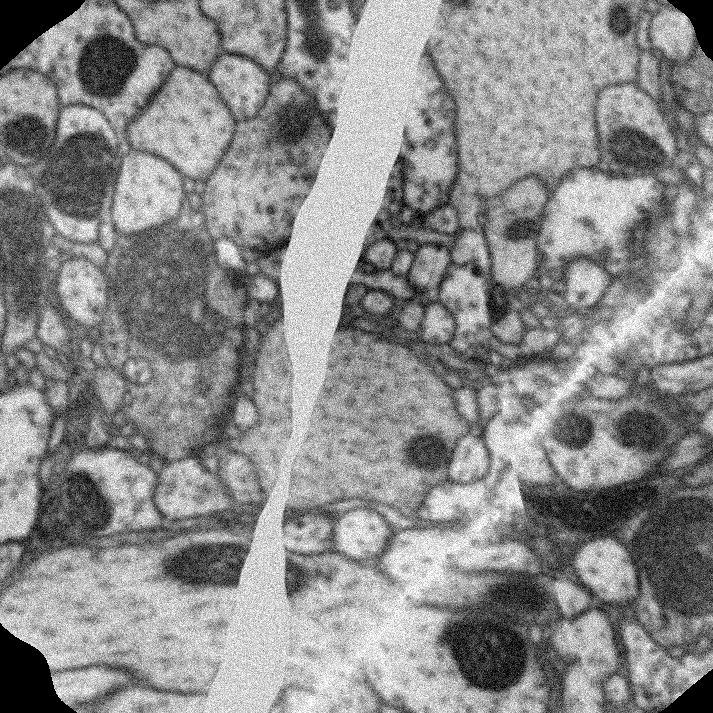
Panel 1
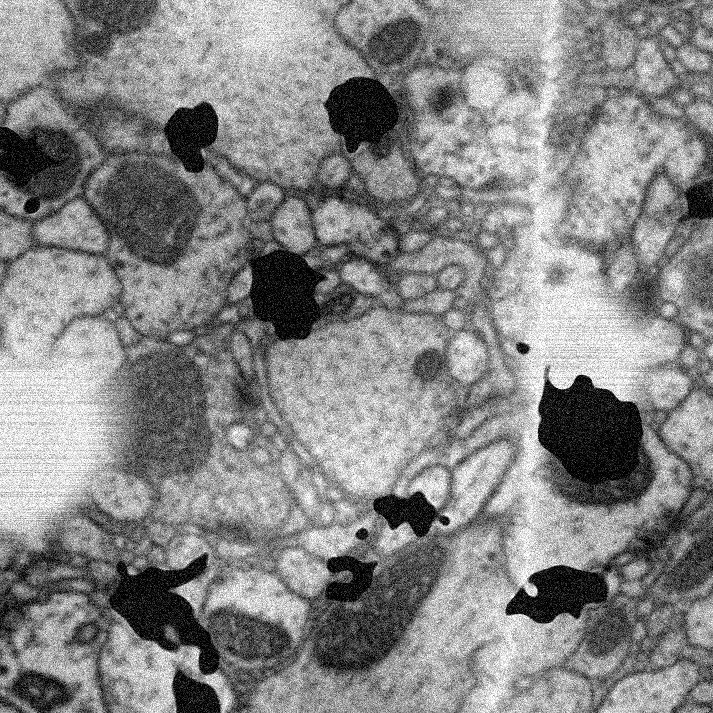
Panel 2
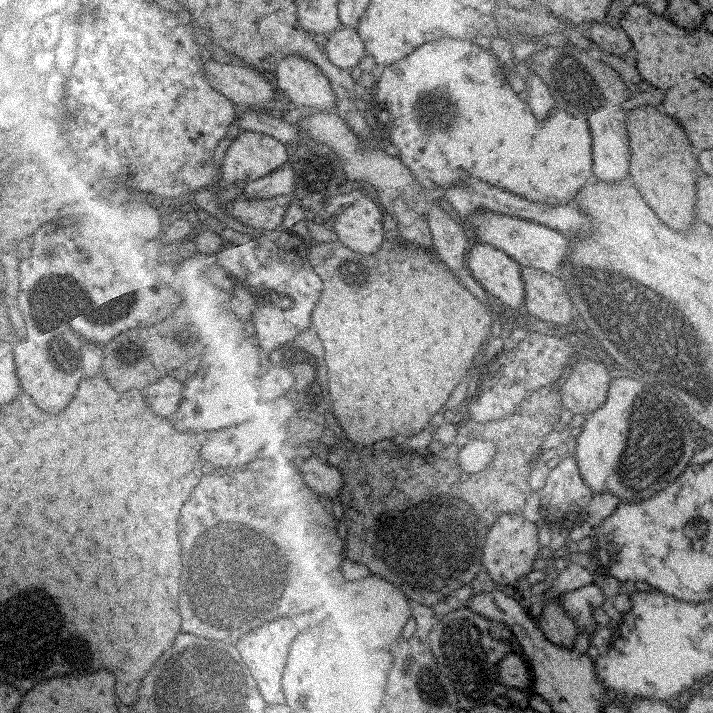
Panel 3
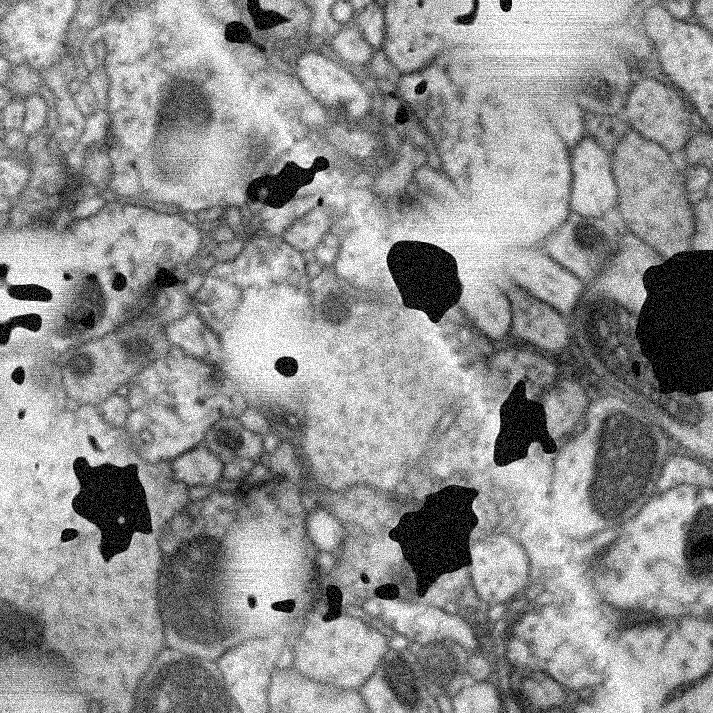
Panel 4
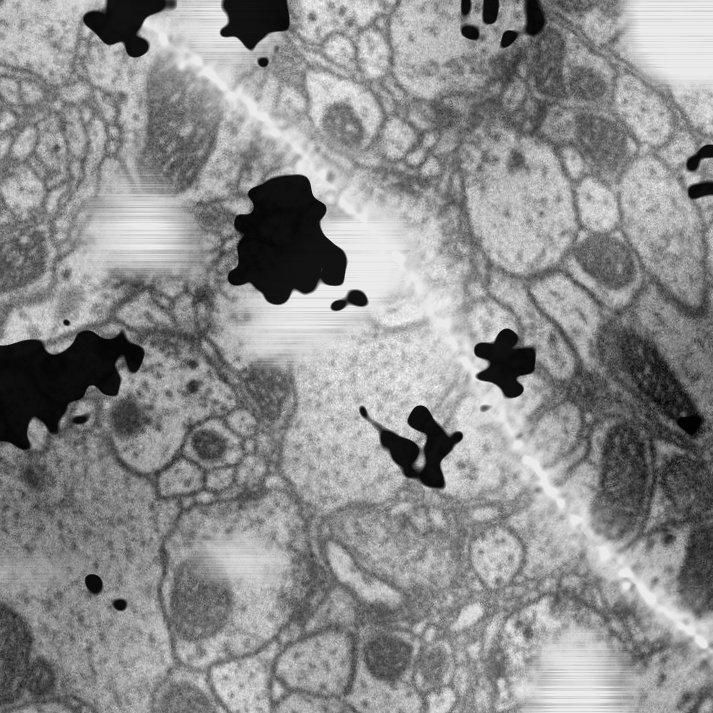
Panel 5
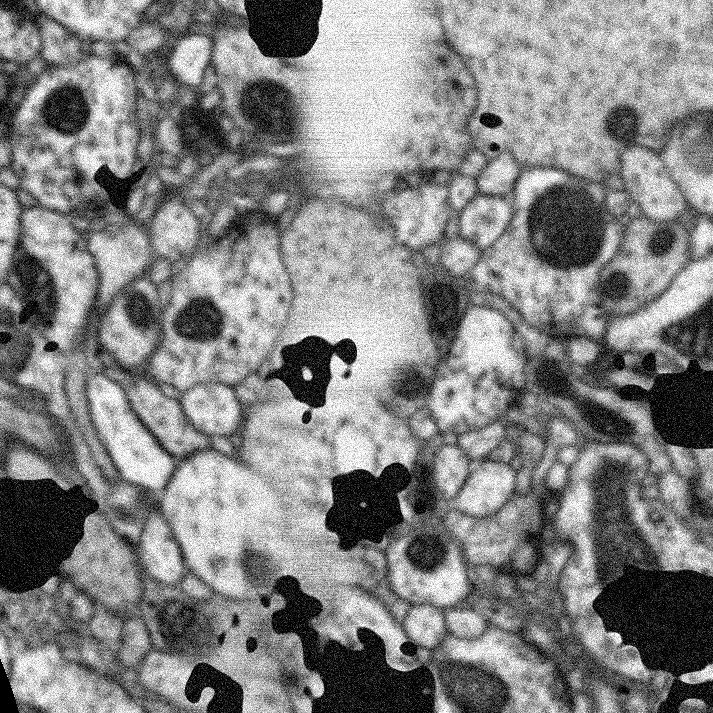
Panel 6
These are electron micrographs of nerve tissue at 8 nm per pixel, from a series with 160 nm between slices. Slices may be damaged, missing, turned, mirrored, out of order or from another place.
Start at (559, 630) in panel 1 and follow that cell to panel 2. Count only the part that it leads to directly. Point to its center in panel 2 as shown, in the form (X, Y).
(665, 387)

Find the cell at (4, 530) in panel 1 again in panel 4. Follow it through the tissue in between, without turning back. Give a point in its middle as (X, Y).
(684, 553)

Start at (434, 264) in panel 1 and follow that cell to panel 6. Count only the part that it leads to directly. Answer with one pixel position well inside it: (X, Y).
(497, 178)

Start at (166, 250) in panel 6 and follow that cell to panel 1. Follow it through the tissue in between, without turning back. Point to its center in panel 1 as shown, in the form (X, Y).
(83, 289)

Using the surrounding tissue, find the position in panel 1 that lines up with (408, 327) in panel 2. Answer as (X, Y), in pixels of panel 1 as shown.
(443, 399)

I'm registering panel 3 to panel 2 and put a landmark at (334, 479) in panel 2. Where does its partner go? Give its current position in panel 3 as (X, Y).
(485, 351)

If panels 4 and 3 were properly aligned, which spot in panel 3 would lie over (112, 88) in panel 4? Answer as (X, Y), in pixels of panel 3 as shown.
(78, 77)

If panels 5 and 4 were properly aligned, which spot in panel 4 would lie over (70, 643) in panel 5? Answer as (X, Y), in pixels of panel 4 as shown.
(69, 644)

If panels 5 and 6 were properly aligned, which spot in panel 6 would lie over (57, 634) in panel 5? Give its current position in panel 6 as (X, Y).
(556, 0)

